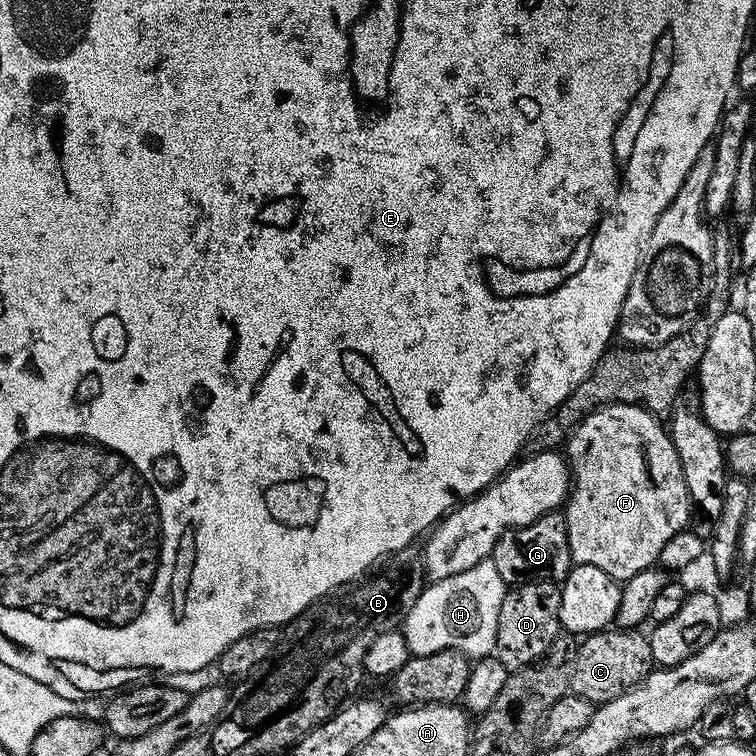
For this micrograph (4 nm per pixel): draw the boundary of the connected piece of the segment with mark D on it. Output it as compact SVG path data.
M529 580L527 584L518 584L505 591L502 610L498 610L498 634L494 653L502 666L515 670L532 664L548 649L550 642L561 635L560 592L561 585L554 580Z

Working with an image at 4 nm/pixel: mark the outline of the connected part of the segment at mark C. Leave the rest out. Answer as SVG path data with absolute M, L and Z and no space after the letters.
M609 627L585 635L584 640L575 645L572 657L571 695L586 698L594 706L599 706L618 698L639 684L653 671L654 661L650 642L645 633L631 628Z

